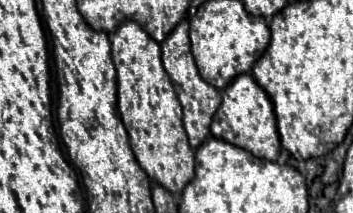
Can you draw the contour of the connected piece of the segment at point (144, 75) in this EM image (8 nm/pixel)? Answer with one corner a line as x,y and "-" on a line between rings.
130,19
118,25
114,35
110,35
110,43
112,43
112,61
118,73
118,111
130,135
132,151
140,167
148,173
148,177
154,183
166,187
170,193
180,193
194,179
194,149
188,145
188,137
182,125
182,105
170,83
168,73
162,67
160,45
136,21

